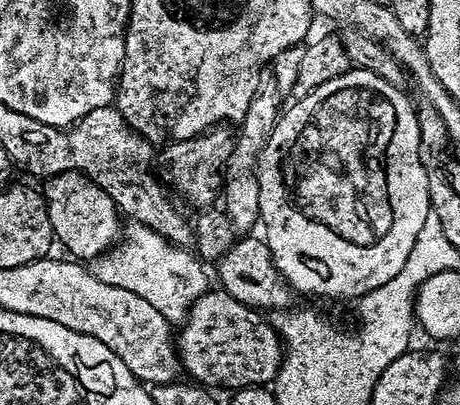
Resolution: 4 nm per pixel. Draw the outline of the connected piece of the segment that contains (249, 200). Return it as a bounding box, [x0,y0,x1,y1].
[224,78,280,233]

